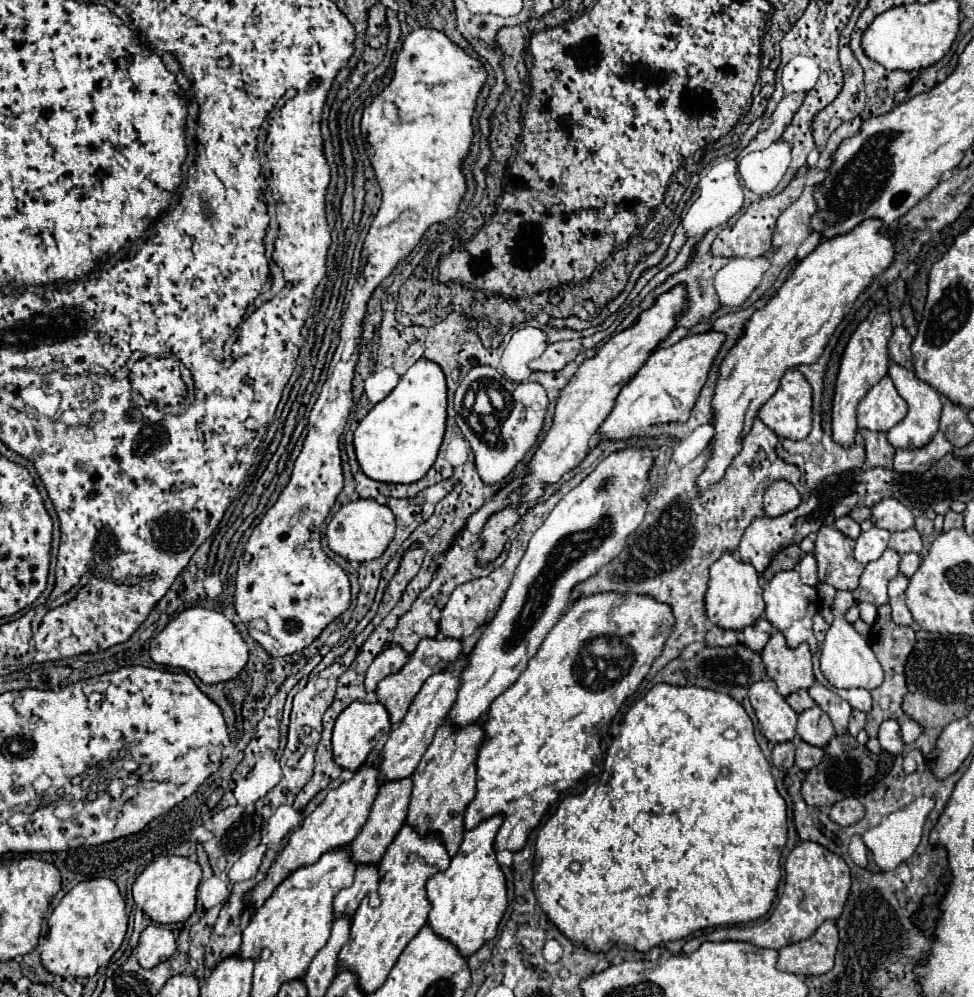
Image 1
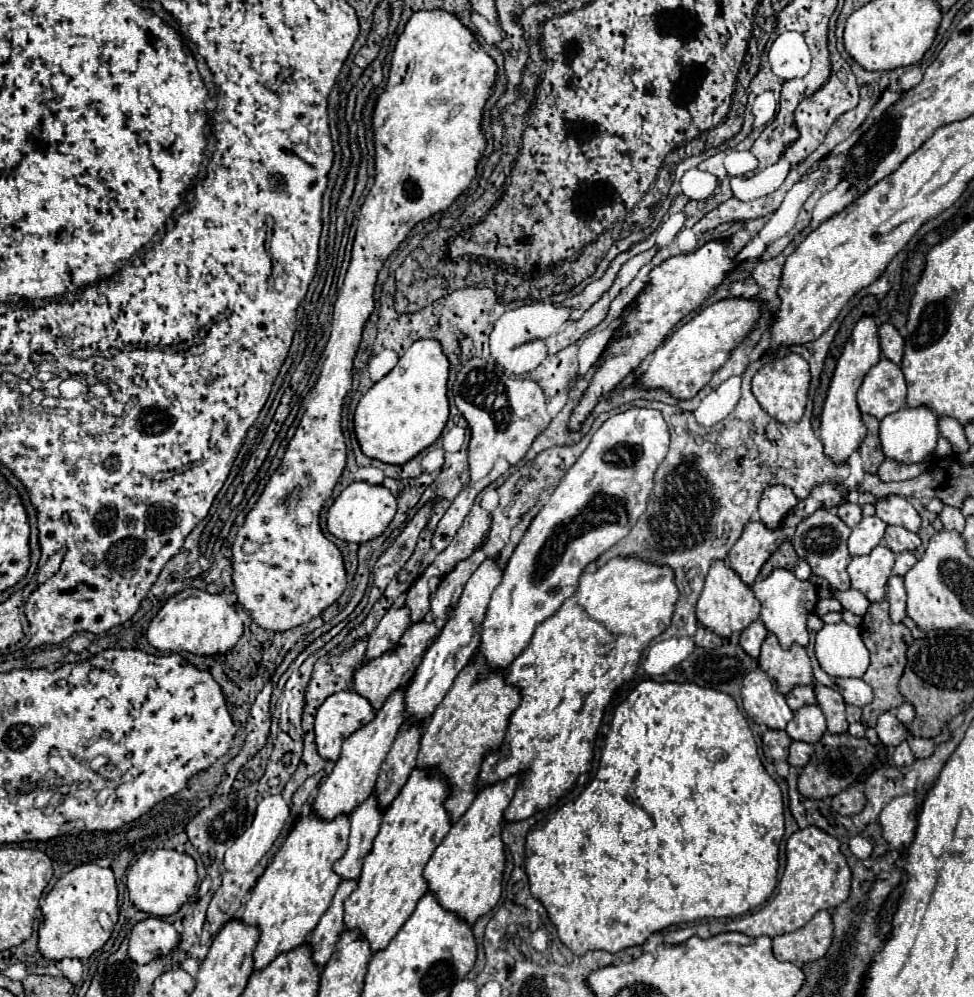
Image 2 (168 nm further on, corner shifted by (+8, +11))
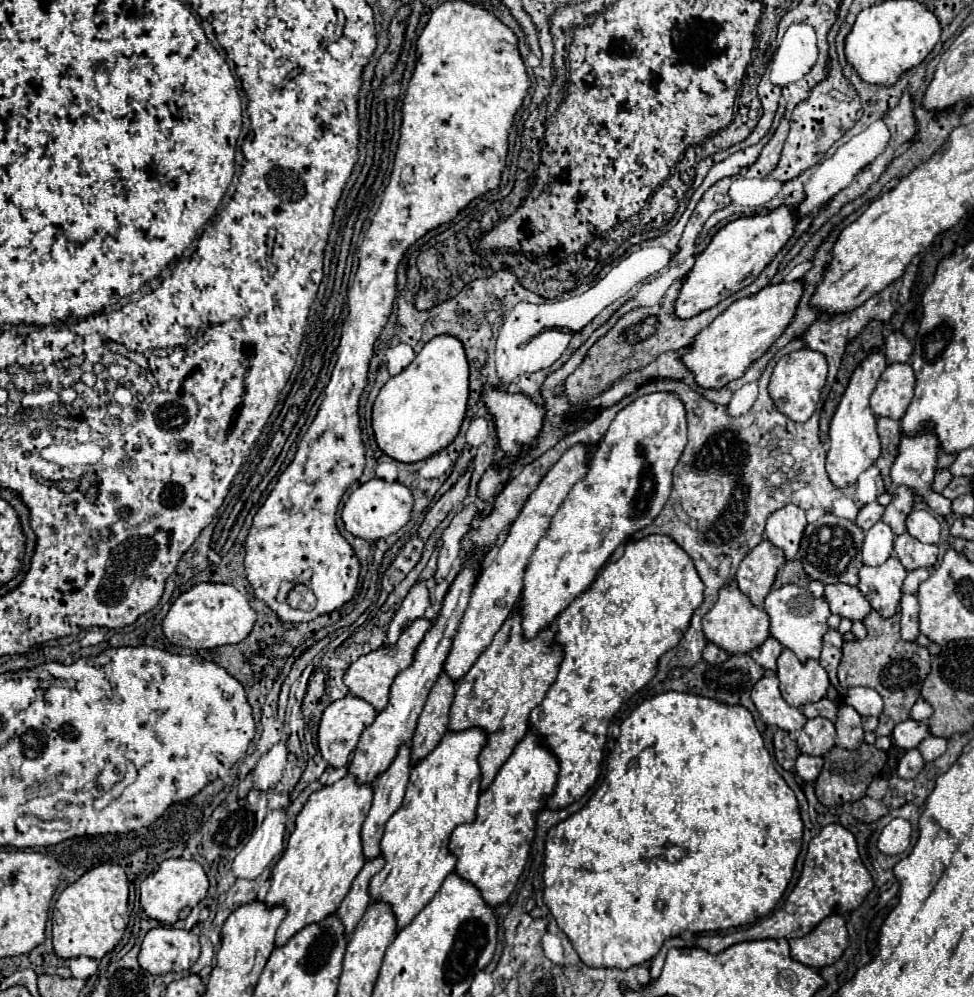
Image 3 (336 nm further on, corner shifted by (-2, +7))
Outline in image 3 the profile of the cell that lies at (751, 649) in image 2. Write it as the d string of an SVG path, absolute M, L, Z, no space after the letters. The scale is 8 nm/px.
M768 637L760 647L756 647L756 649L750 651L750 657L758 665L762 665L764 669L774 671L776 669L776 657L780 655L780 651L782 651L782 645L774 637Z

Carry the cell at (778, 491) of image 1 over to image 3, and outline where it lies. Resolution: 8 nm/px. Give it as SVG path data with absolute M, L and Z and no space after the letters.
M788 503L768 517L766 539L772 541L776 547L780 547L786 559L794 559L798 553L804 527L806 527L804 511L798 505Z

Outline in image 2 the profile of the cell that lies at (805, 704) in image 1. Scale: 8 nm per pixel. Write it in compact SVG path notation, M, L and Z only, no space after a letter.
M794 687L788 695L786 695L786 701L788 701L788 707L792 711L798 711L800 707L804 705L814 705L816 703L816 695L814 695L814 689L812 687Z

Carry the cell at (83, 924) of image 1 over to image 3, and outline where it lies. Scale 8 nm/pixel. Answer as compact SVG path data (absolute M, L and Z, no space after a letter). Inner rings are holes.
M100 865L84 873L78 881L68 885L60 893L54 905L54 911L58 913L58 917L52 923L54 953L62 959L76 957L102 959L118 945L118 941L124 935L128 922L127 917L124 917L126 903L128 903L128 879L120 865ZM114 917L123 919L120 918L120 922L115 924Z

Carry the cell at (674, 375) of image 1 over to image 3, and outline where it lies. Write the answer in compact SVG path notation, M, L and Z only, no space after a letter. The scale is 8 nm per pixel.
M778 283L766 285L752 297L734 301L722 315L718 315L706 329L694 337L692 345L682 355L682 363L692 371L696 383L702 389L722 389L734 379L740 379L752 361L762 357L768 347L790 325L798 299L802 295L802 283Z

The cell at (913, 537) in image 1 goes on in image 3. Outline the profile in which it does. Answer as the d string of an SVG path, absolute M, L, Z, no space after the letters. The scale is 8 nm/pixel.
M902 533L894 539L894 551L900 559L900 563L912 571L918 567L932 567L938 559L938 547L920 543L910 533Z

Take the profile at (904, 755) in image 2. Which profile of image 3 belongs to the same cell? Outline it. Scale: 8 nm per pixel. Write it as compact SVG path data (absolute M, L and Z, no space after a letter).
M910 749L910 751L904 753L904 757L898 763L898 777L914 779L920 773L922 767L924 767L924 759L922 759L920 751L918 749Z

